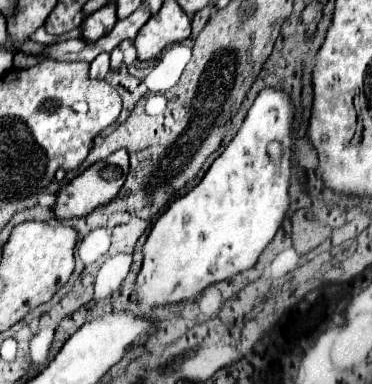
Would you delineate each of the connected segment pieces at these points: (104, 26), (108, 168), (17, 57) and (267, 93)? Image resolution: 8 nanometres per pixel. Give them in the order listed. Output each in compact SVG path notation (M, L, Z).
M110 3L82 21L82 41L98 41L112 31L112 25L116 25L116 7Z
M120 149L120 151L112 153L110 157L90 165L86 171L76 175L72 181L62 185L62 189L56 193L56 205L52 207L52 215L56 219L72 219L72 217L88 215L96 207L110 203L118 195L120 187L124 185L126 175L128 175L128 151Z
M16 51L14 53L14 67L18 67L18 69L24 69L24 67L28 67L28 65L36 65L36 63L40 63L42 59L38 59L38 57L34 57L34 55L28 55L28 53L22 53L22 51Z
M266 87L250 107L242 127L228 147L216 157L202 181L186 195L178 197L166 213L152 225L152 231L144 243L142 267L136 277L132 301L136 305L154 309L170 303L182 303L196 299L208 285L224 281L236 273L250 269L264 247L272 241L290 205L288 181L290 181L290 145L292 145L292 103L284 91Z

